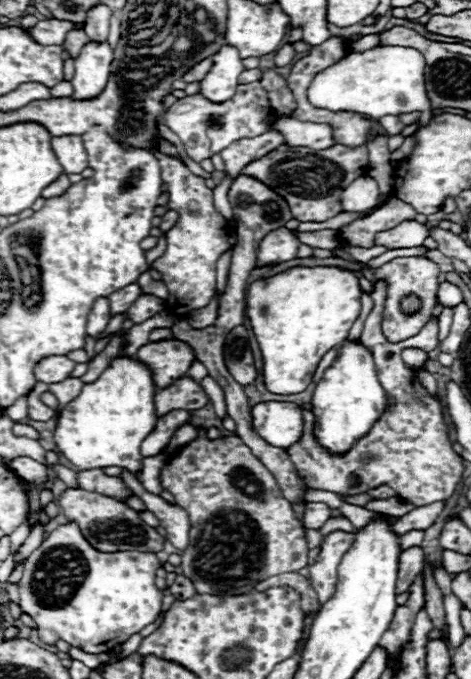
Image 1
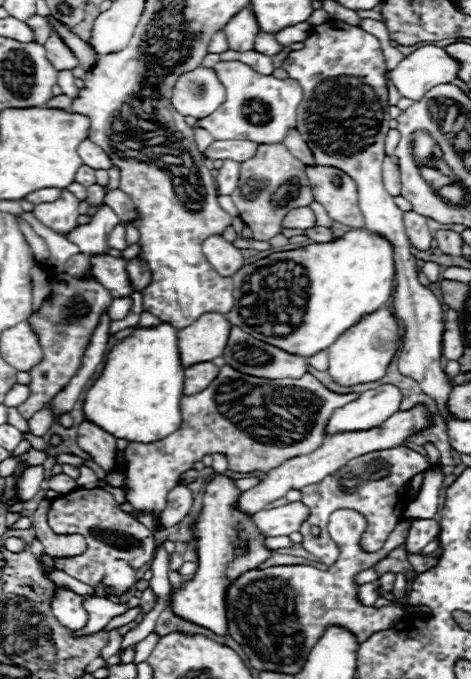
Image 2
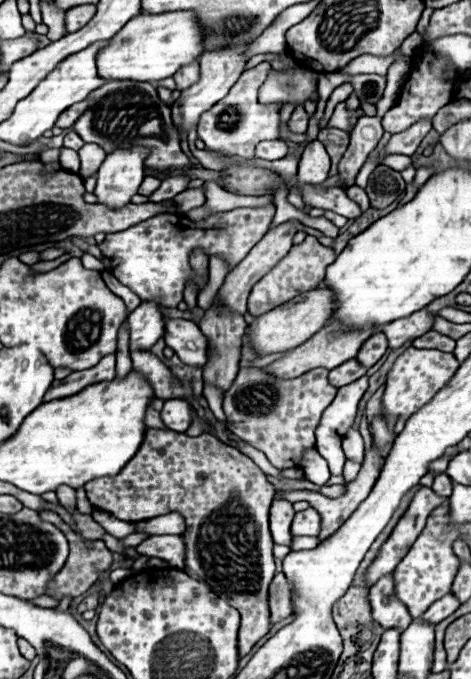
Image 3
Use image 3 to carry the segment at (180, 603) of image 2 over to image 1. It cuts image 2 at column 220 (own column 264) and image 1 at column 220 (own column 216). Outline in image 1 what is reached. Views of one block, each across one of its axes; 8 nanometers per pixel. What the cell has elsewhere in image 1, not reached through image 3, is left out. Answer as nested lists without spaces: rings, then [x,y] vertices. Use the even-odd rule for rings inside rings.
[[[200,430],[194,442],[184,444],[170,456],[160,482],[190,516],[190,542],[182,554],[182,574],[192,580],[196,594],[248,594],[260,580],[282,572],[298,572],[308,564],[308,542],[292,504],[284,498],[274,476],[238,436],[208,440],[206,432]]]

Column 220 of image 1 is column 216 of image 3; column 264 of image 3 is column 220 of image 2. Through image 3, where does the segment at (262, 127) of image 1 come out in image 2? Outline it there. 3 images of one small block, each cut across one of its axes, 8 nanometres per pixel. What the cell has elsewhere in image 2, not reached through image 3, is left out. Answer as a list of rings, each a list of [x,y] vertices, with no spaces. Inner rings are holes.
[[[218,62],[216,72],[226,88],[226,100],[212,116],[198,120],[216,140],[250,140],[258,144],[282,144],[288,130],[296,126],[296,108],[302,100],[302,88],[292,78],[278,80],[264,76],[242,62]]]

